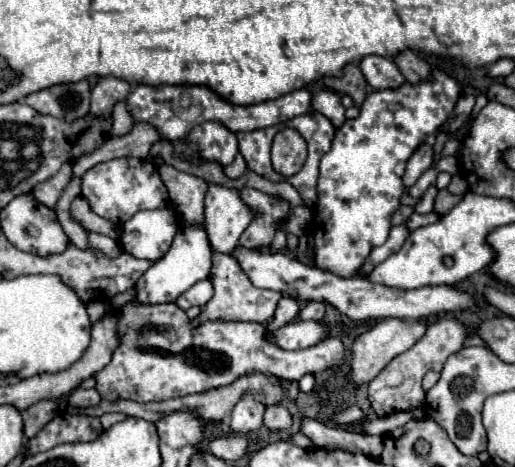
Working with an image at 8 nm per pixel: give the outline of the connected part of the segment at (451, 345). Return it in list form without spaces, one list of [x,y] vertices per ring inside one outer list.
[[[442,317],[436,325],[428,327],[424,337],[418,339],[408,351],[402,355],[394,357],[370,383],[368,383],[368,401],[372,409],[376,411],[378,417],[390,417],[398,411],[410,411],[420,405],[424,405],[424,391],[420,391],[422,377],[426,371],[442,371],[446,359],[462,349],[466,337],[466,327],[452,319],[452,317]]]

